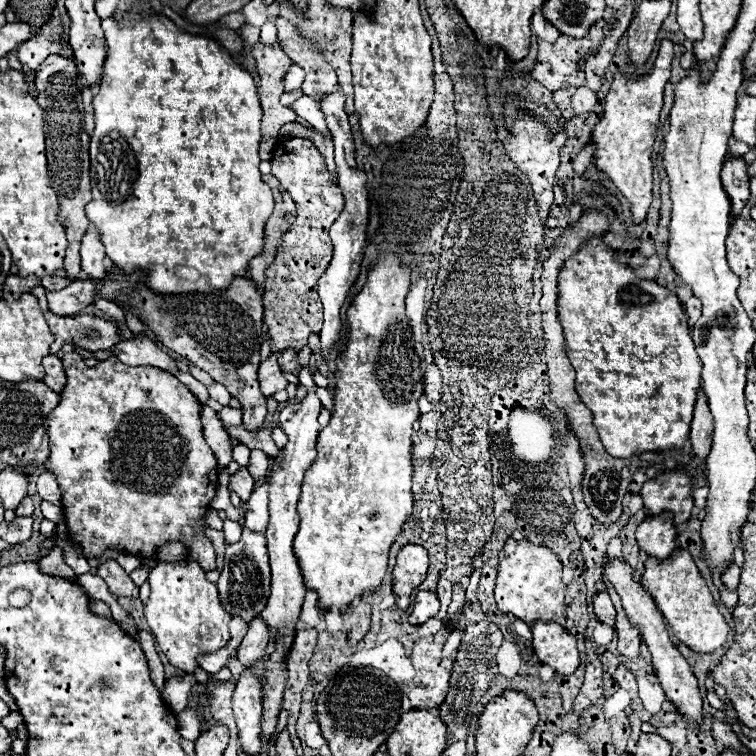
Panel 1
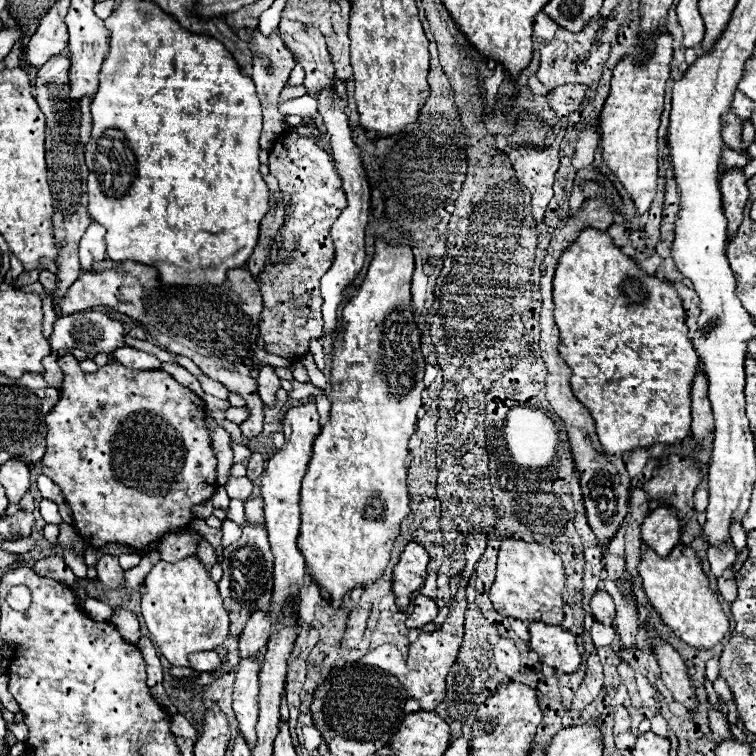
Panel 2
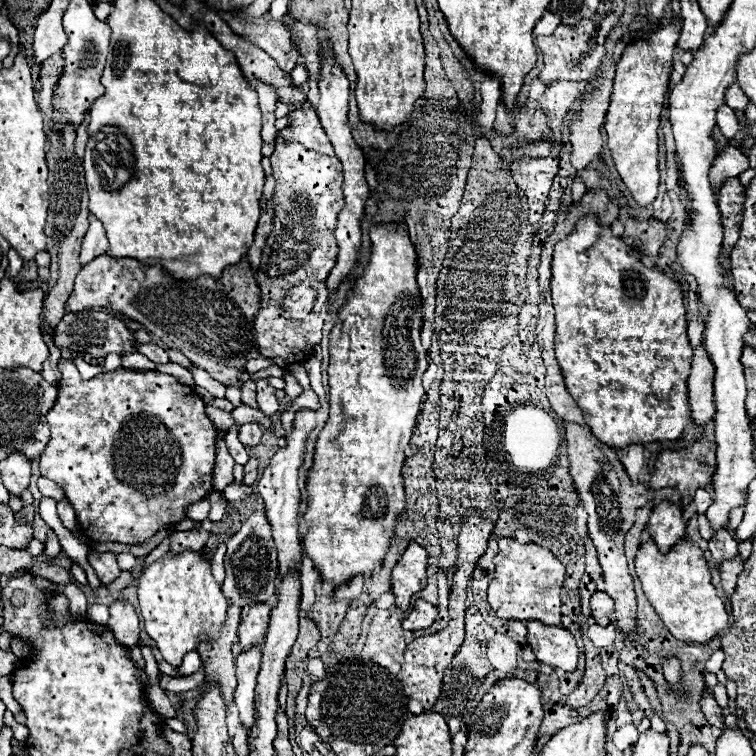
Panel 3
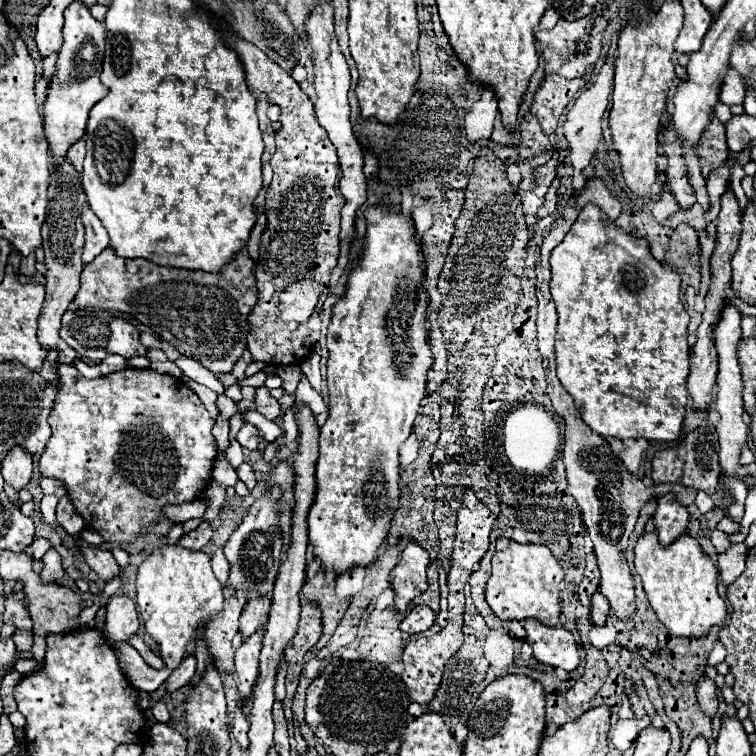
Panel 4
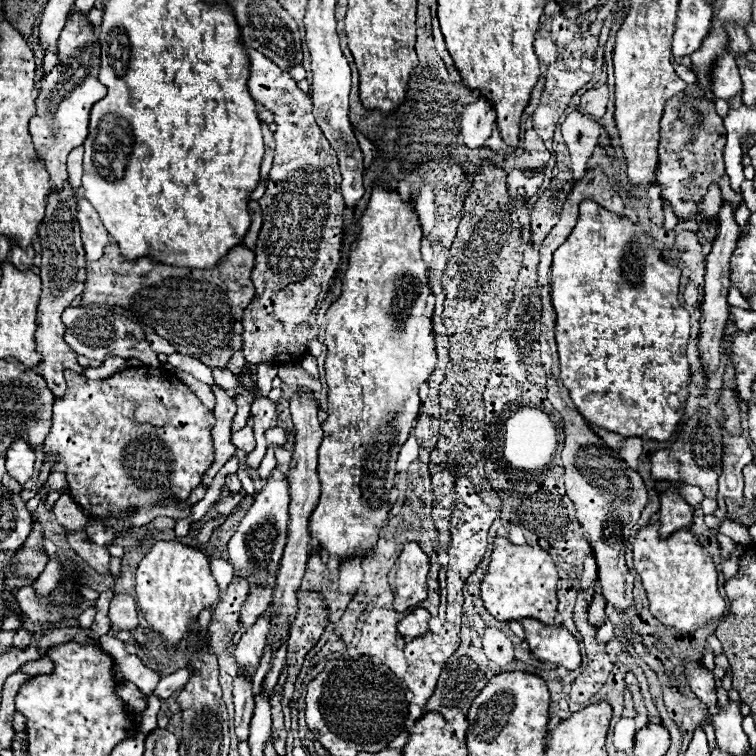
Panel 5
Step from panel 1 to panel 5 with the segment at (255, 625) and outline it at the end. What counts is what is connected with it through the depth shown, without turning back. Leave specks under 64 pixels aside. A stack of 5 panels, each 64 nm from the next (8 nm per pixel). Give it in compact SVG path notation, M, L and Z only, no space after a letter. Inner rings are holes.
M264 584L264 586L254 588L254 590L248 594L248 598L246 598L244 606L242 606L240 624L242 624L244 628L250 628L250 626L256 622L256 618L270 606L270 602L272 602L272 588L270 588L270 586Z

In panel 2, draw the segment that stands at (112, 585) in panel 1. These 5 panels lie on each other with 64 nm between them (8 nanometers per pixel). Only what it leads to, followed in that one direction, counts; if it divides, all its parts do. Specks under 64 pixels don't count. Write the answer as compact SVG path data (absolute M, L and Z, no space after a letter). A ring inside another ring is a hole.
M102 556L98 562L96 562L96 570L98 570L98 580L110 588L118 588L122 586L124 582L124 570L120 568L118 564L118 558L116 556Z

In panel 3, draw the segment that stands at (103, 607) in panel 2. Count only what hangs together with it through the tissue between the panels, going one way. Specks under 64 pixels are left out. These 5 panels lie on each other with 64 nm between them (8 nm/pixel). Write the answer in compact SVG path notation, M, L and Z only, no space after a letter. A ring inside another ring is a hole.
M90 604L86 615L92 622L96 622L96 624L106 624L108 616L110 616L108 614L108 606L104 606L104 604Z

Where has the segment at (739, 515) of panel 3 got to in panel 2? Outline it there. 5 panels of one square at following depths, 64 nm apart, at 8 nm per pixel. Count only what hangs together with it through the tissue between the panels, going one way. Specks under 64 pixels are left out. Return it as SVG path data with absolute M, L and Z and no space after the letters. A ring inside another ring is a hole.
M735 521L729 529L732 542L735 546L737 554L746 547L746 534L742 528L741 522Z

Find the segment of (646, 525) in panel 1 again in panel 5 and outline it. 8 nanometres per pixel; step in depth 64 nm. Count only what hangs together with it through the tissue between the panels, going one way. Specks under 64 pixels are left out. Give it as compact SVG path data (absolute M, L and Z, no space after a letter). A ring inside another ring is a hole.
M678 484L668 486L660 494L660 536L668 538L672 532L680 528L688 528L692 524L694 510L692 506L680 496Z

